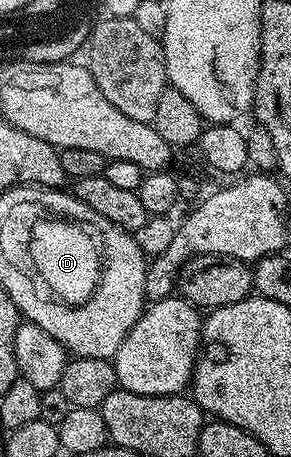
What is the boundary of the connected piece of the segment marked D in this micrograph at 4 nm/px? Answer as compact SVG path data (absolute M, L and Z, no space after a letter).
M42 218L35 230L35 254L33 266L40 283L56 299L64 304L76 306L86 304L101 286L101 261L99 244L80 224L71 220Z

